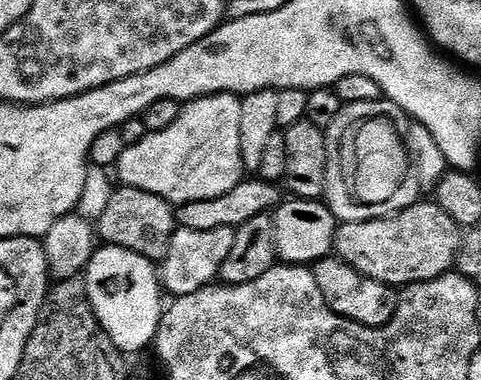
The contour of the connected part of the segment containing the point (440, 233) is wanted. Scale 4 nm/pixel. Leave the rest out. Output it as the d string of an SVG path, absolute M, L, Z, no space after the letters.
M418 200L390 217L338 224L333 247L336 256L355 267L359 275L367 275L367 279L375 279L390 287L404 287L450 272L457 264L462 240L461 226L443 211L443 207L432 200Z

